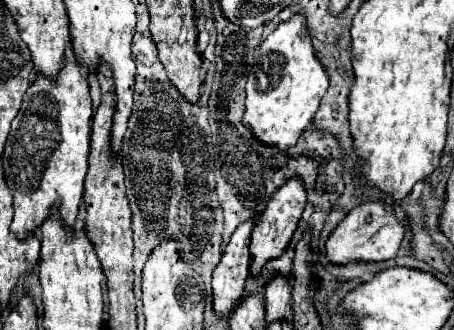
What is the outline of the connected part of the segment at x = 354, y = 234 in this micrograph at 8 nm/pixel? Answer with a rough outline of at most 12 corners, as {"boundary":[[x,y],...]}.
{"boundary":[[393,204],[353,208],[327,240],[333,264],[397,256]]}

